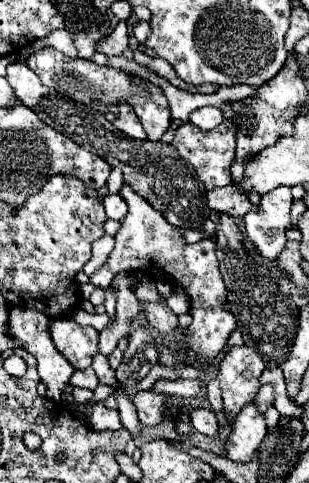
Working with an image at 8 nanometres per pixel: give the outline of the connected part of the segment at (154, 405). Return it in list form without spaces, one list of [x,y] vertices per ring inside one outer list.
[[[150,390],[146,392],[138,392],[134,396],[130,396],[136,410],[138,410],[138,418],[144,426],[156,426],[162,422],[164,418],[164,408],[166,408],[166,398],[162,394],[154,394]]]

